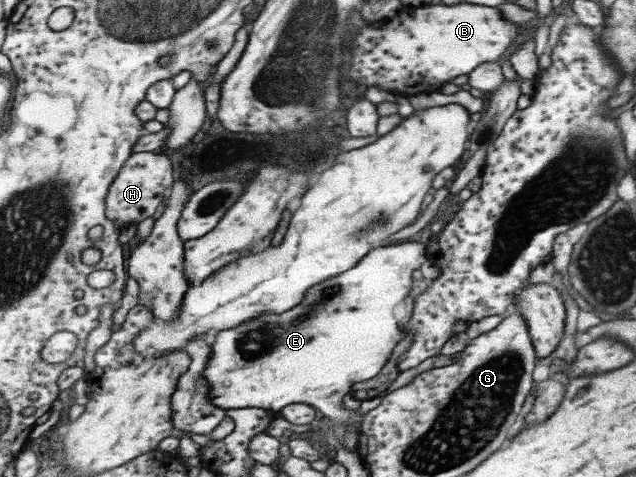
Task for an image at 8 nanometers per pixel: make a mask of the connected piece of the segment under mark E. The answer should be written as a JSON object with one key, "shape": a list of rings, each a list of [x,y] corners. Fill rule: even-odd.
{"shape":[[[403,241],[399,244],[390,243],[388,246],[380,246],[372,250],[364,259],[360,260],[360,263],[356,265],[356,267],[341,273],[339,276],[322,281],[320,285],[316,285],[316,287],[312,287],[312,289],[308,289],[304,301],[302,301],[296,309],[290,309],[290,311],[286,311],[286,313],[282,313],[282,315],[276,315],[276,313],[262,314],[261,316],[255,317],[255,319],[245,321],[242,325],[234,329],[218,332],[213,344],[212,359],[209,361],[209,366],[204,373],[204,379],[208,381],[208,385],[210,385],[211,388],[209,396],[213,404],[222,407],[222,409],[262,408],[271,410],[275,412],[275,414],[279,414],[282,409],[292,404],[308,404],[314,406],[324,416],[337,424],[348,424],[349,429],[347,430],[349,432],[344,442],[344,448],[358,454],[359,435],[362,430],[361,423],[363,422],[364,416],[358,414],[357,411],[359,409],[347,409],[347,407],[344,407],[344,396],[351,393],[354,385],[360,384],[361,382],[368,382],[378,376],[383,370],[383,367],[391,360],[395,347],[402,339],[406,339],[406,337],[388,337],[388,333],[382,333],[382,327],[388,327],[388,307],[392,307],[392,305],[404,301],[406,297],[411,295],[413,283],[415,283],[415,281],[412,280],[412,275],[414,275],[416,269],[420,269],[428,260],[430,259],[427,252],[427,244],[424,243]]]}

